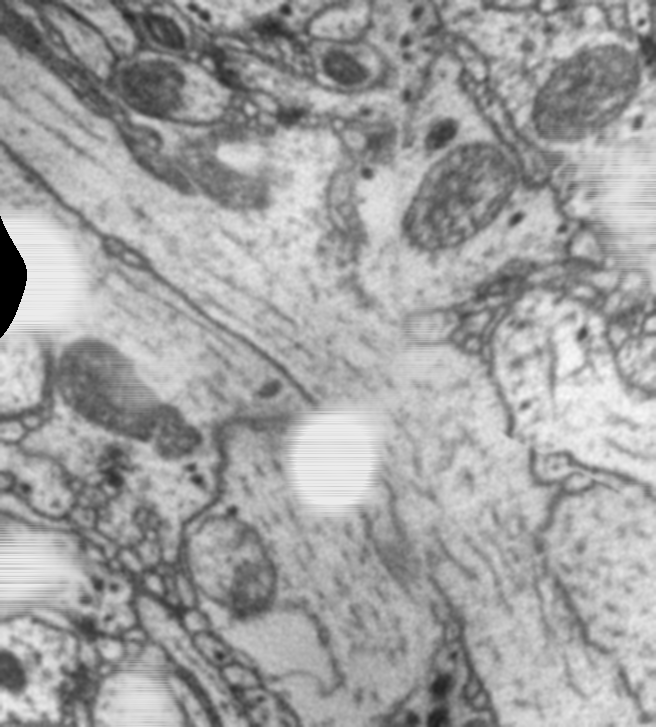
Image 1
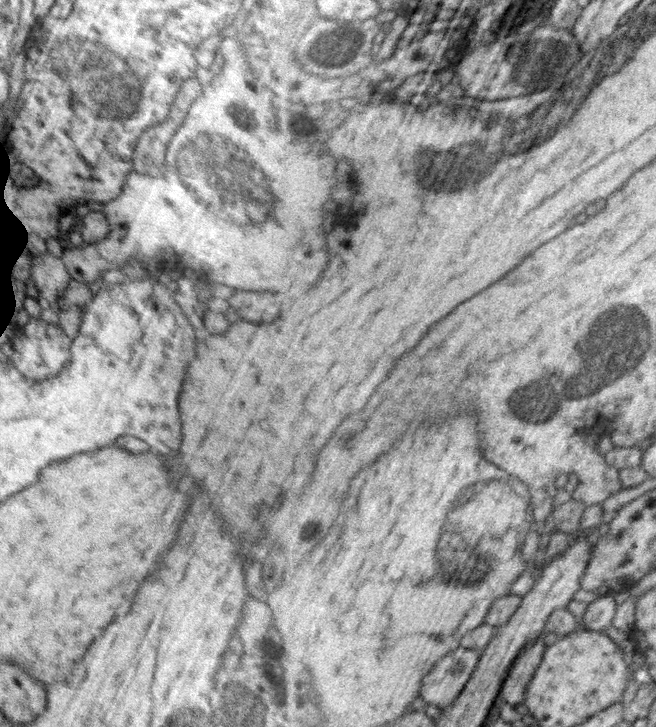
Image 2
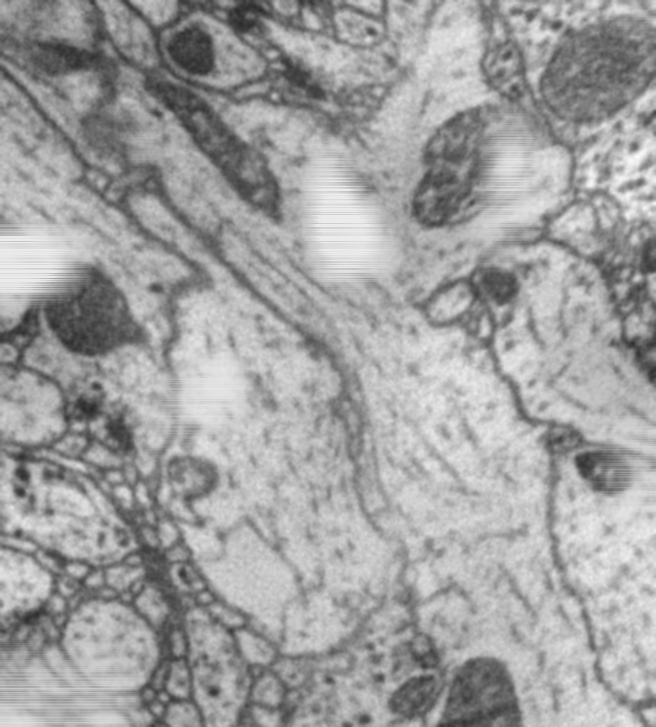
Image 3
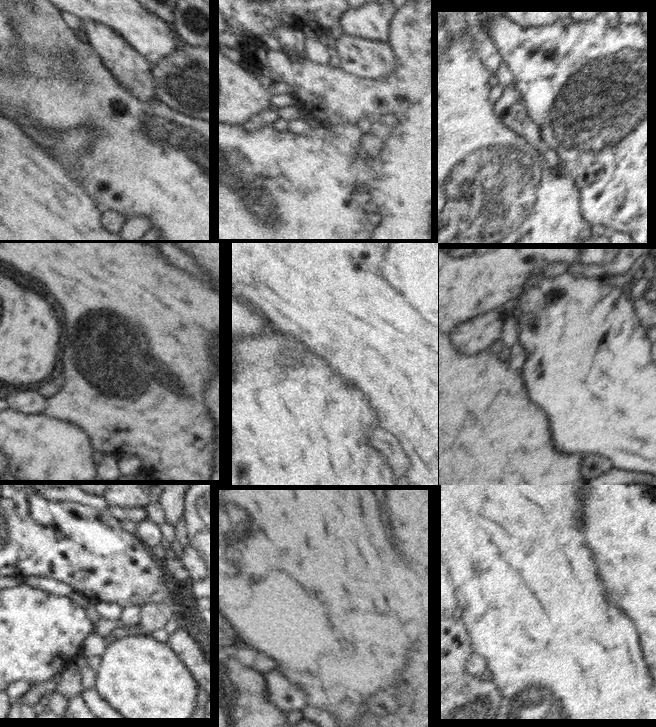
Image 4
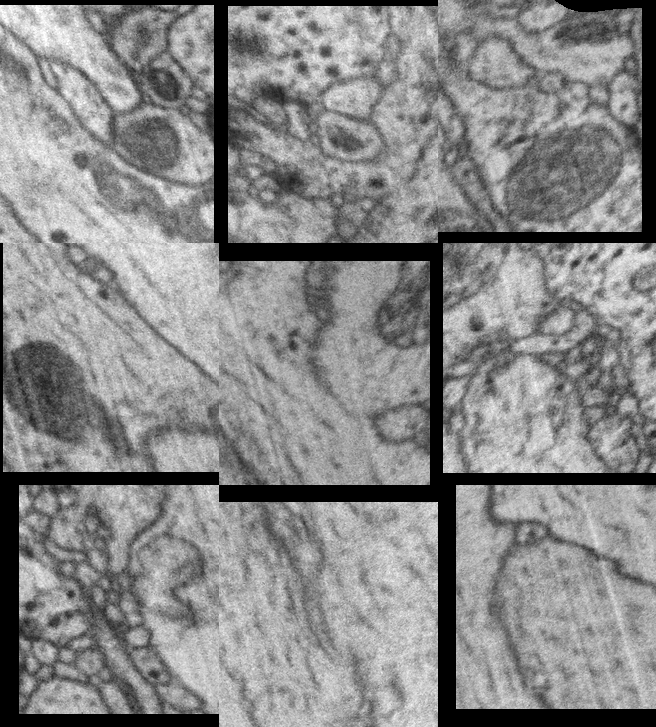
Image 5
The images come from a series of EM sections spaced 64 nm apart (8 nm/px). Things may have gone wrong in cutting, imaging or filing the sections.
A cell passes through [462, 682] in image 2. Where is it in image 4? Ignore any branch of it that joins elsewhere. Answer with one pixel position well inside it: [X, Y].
[289, 696]

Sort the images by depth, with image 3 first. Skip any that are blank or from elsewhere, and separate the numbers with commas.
3, 4, 5, 1, 2

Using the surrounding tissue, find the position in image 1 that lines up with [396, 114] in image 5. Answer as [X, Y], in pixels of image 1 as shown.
[388, 37]

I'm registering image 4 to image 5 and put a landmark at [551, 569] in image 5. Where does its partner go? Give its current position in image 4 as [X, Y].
[617, 485]

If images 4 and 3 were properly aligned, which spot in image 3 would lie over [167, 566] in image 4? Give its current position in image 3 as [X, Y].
[135, 531]

